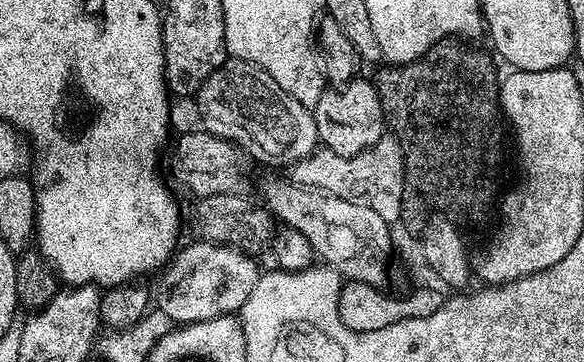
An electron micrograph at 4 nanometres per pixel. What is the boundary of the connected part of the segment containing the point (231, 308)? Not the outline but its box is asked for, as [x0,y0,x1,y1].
[156,241,260,325]

